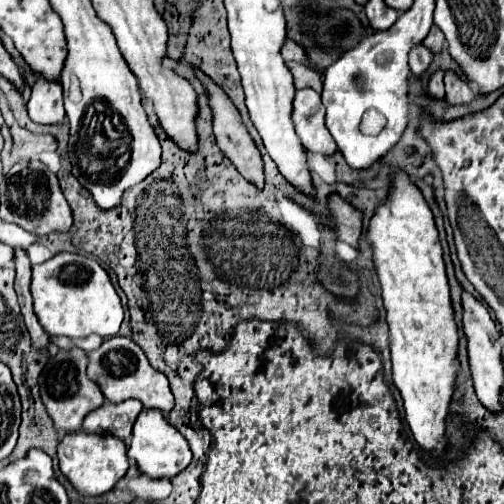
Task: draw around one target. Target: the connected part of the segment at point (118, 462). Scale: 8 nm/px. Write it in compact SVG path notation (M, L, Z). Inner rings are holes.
M85 431L65 435L59 443L57 455L59 455L59 467L63 475L81 495L103 495L111 491L117 485L117 481L125 477L129 469L127 447L121 439L113 435L89 435Z

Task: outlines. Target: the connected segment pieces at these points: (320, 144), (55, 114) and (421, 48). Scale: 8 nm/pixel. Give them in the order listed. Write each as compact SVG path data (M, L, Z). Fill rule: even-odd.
M313 89L297 91L297 97L293 99L291 119L305 149L323 155L331 155L337 151L337 145L333 143L333 137L325 127L325 107L319 93L315 93Z
M33 71L33 87L27 103L29 117L35 123L61 123L65 119L63 107L63 91L61 83L49 83L49 79L41 79L37 71Z
M417 43L417 47L413 47L413 51L409 53L409 67L415 75L423 75L431 59L433 59L433 53L429 51L429 47L425 47L423 43Z

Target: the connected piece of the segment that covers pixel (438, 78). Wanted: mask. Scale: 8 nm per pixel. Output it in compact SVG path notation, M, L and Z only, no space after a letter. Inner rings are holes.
M437 69L431 79L429 79L429 85L427 85L431 97L443 97L445 91L443 91L443 69Z

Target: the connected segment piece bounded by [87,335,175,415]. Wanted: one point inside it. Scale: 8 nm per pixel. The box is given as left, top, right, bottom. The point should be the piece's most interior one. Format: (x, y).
(119, 367)

